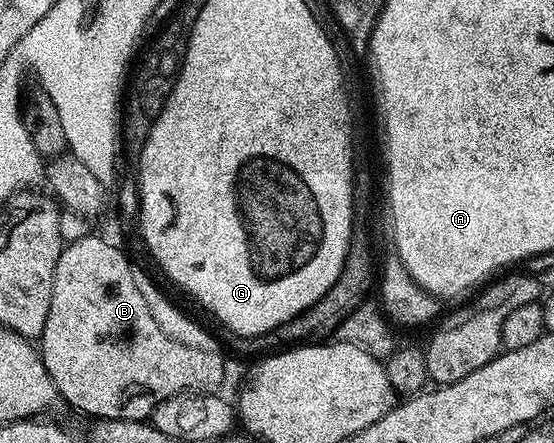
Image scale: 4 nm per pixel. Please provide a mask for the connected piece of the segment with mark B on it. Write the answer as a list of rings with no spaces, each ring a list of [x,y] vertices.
[[[78,237],[74,242],[63,248],[60,259],[56,263],[56,275],[52,283],[52,307],[48,307],[48,319],[44,323],[44,331],[40,338],[40,352],[42,362],[52,379],[52,383],[58,389],[58,396],[64,402],[67,401],[74,409],[87,413],[93,419],[104,421],[145,421],[153,414],[154,409],[162,402],[174,397],[177,393],[187,391],[218,391],[222,380],[226,377],[226,357],[218,346],[218,341],[206,329],[201,329],[190,317],[185,317],[168,298],[162,297],[162,293],[146,278],[142,269],[137,269],[116,246],[102,237]]]

